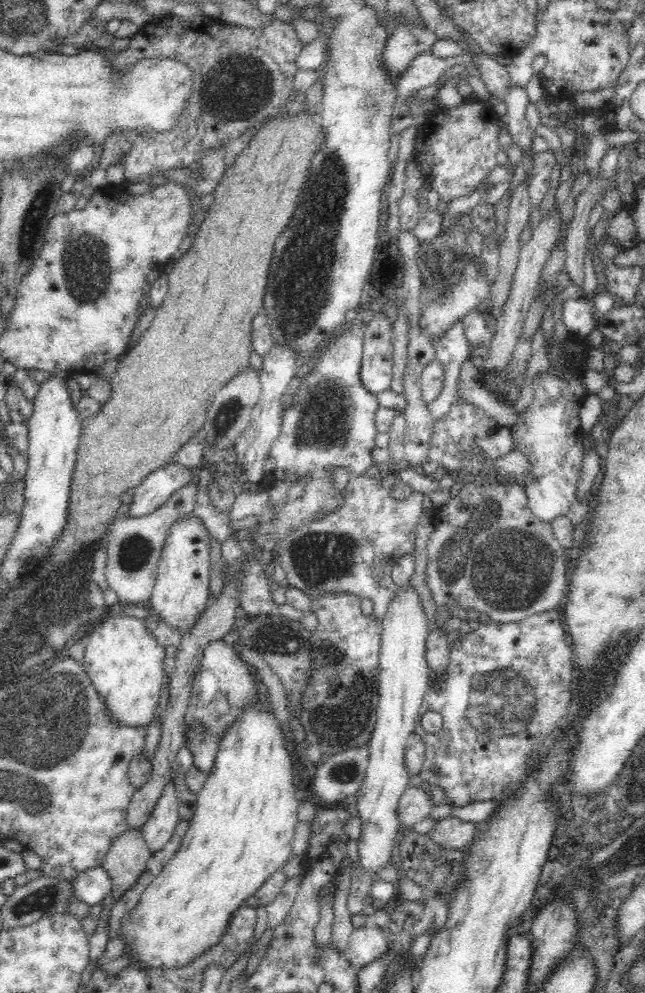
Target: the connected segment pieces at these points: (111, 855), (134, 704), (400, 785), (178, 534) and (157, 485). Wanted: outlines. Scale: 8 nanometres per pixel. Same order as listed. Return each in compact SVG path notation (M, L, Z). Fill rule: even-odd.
M128 827L113 839L101 864L108 871L112 881L112 902L122 897L139 879L152 854L140 829Z
M134 615L109 616L91 631L82 663L98 695L106 703L108 717L118 725L148 725L154 718L162 690L164 646L149 634L144 618Z
M410 585L406 590L401 587L396 590L394 598L388 604L382 626L377 722L368 742L369 757L365 780L355 794L358 818L361 820L360 838L357 839L359 865L374 877L373 873L378 872L380 866L392 863L390 856L394 838L402 830L396 817L396 806L410 778L404 764L404 750L409 736L415 732L424 695L430 689L431 676L424 658L429 636L428 623L418 593Z
M186 516L172 526L172 532L168 532L166 544L163 545L158 576L146 607L160 616L160 621L169 628L178 630L181 636L186 636L186 632L194 630L196 622L202 618L207 606L208 584L210 584L210 543L211 534L202 520L196 516Z
M166 463L147 474L140 486L135 488L134 500L126 518L140 518L155 512L180 488L193 483L195 469L179 463Z

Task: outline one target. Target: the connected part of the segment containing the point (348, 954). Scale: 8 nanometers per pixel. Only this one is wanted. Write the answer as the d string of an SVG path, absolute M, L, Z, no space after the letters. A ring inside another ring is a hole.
M367 923L359 928L353 927L348 948L344 955L354 968L368 966L387 950L387 932L376 924Z

